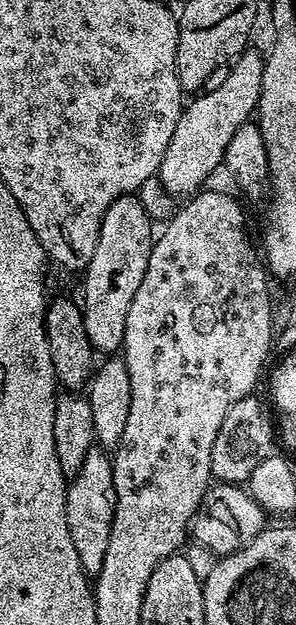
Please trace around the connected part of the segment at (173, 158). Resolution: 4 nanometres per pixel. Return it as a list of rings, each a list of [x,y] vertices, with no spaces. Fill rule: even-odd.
[[[246,49],[232,60],[226,81],[218,89],[197,94],[193,98],[197,99],[189,107],[187,104],[181,110],[178,126],[174,129],[174,137],[170,137],[166,157],[162,157],[162,165],[158,172],[160,183],[170,195],[174,197],[196,195],[207,184],[204,182],[216,170],[218,172],[221,170],[230,137],[242,124],[253,118],[262,93],[264,55],[252,50]]]

